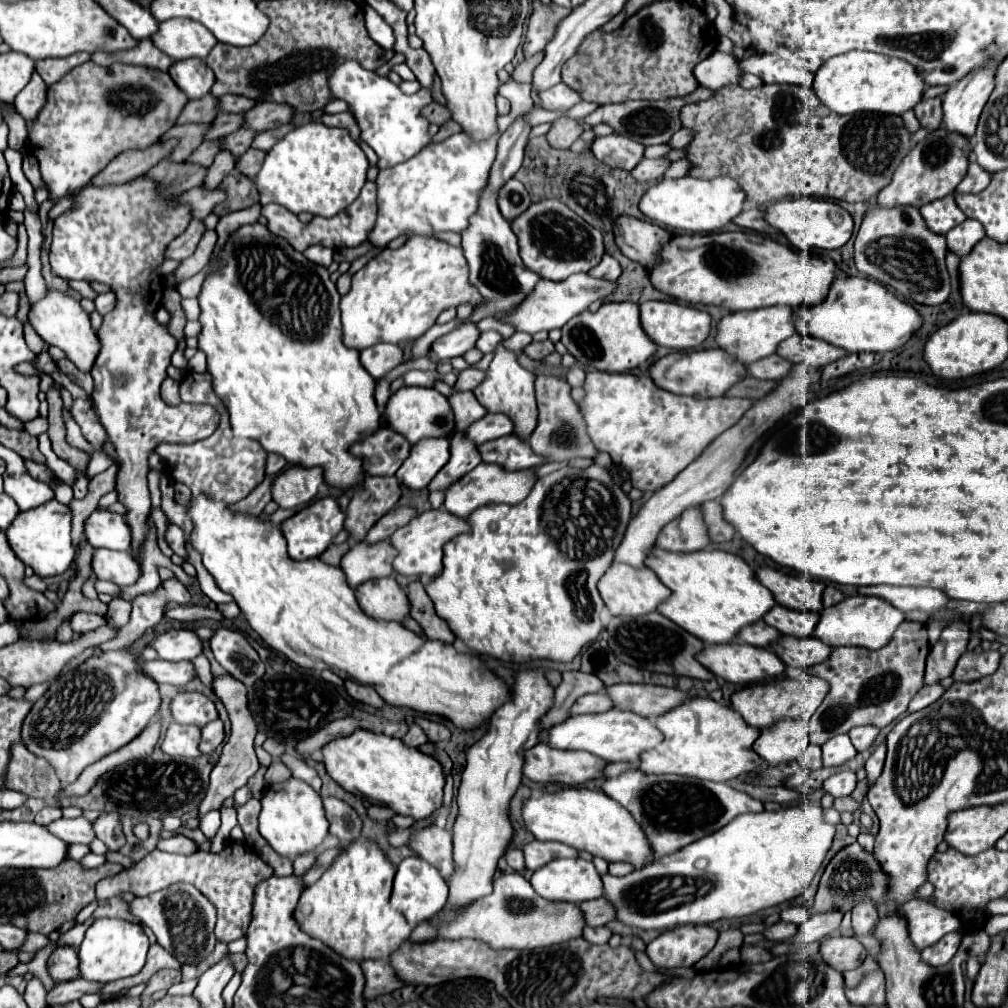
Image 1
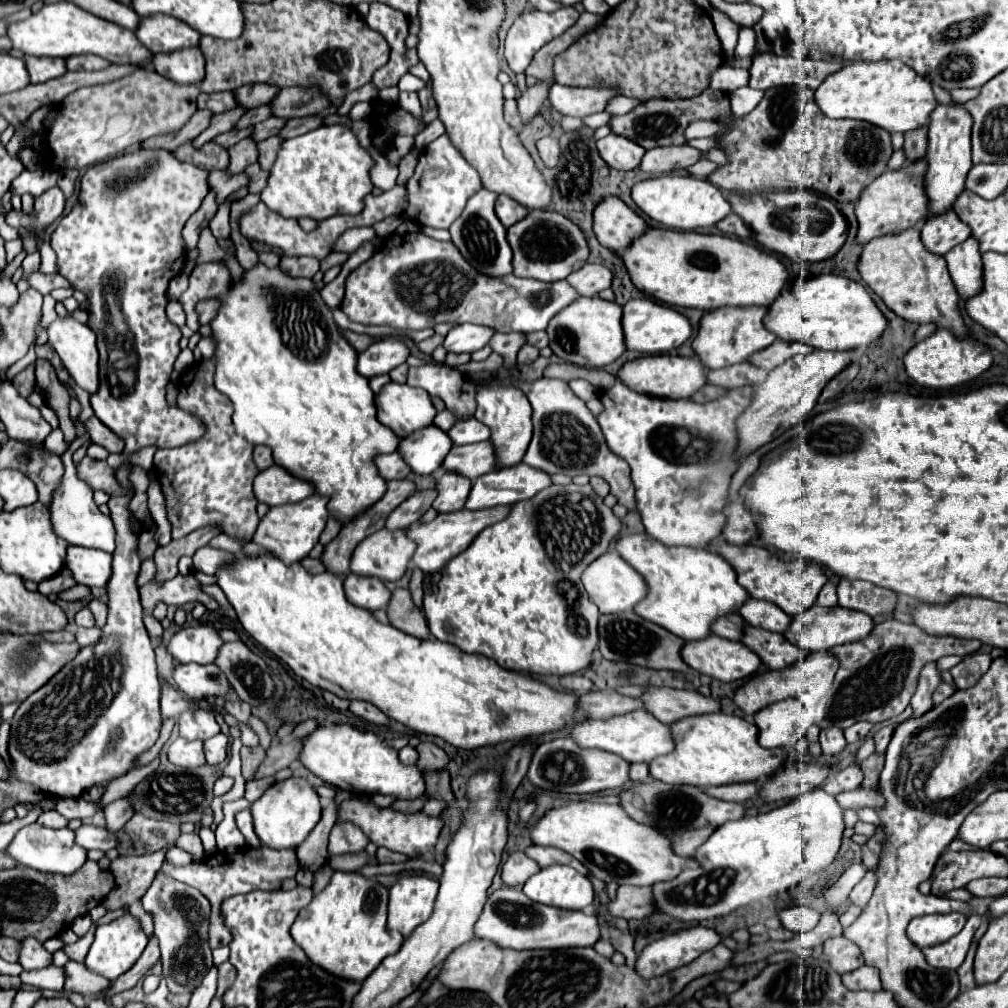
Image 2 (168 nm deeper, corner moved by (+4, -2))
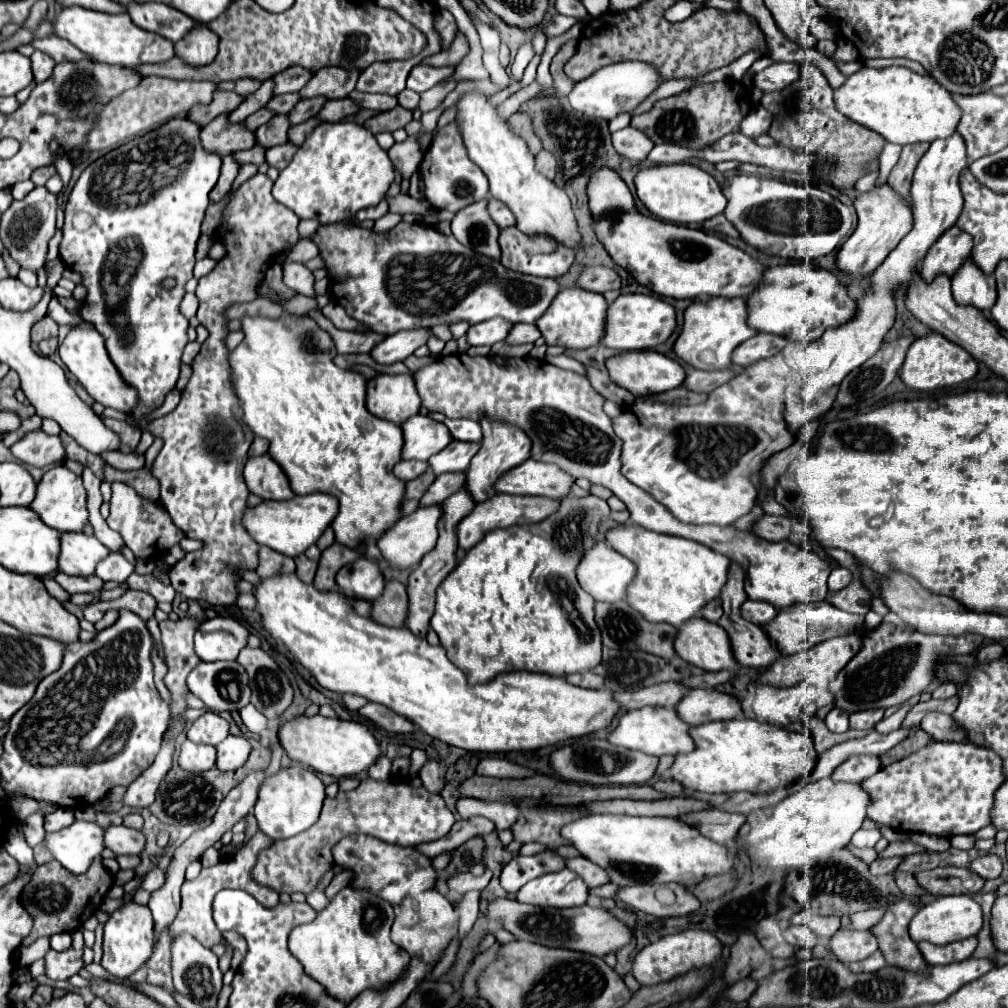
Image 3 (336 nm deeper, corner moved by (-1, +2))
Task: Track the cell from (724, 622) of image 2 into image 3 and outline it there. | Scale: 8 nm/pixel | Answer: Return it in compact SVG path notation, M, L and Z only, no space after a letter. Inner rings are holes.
M714 600L712 604L708 604L708 608L704 608L702 618L706 618L708 622L718 622L722 618L722 600Z

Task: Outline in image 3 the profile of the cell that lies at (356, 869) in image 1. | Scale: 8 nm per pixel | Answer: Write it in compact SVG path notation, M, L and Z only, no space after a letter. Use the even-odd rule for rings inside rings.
M342 888L324 910L308 924L290 932L288 948L304 964L304 970L326 984L334 998L350 1002L366 988L384 988L402 974L410 954L390 938L394 908L390 902L372 894L368 888Z

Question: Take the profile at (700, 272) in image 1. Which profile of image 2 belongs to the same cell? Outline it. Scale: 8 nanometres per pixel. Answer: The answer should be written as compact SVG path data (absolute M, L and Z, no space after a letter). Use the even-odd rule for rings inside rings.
M647 228L641 234L641 240L633 240L631 246L621 252L621 260L631 282L653 300L669 306L699 308L705 312L721 306L769 306L783 292L783 286L789 280L789 270L775 256L759 250L757 246L749 246L727 236L707 236L665 228Z

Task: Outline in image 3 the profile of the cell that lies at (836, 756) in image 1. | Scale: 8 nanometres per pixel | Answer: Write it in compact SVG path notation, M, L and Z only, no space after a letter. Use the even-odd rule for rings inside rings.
M832 708L826 716L826 726L830 732L836 732L836 734L846 732L848 730L848 714L840 712L840 708Z

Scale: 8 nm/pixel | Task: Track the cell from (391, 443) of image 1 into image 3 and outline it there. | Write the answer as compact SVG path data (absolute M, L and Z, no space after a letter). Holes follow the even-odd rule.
M400 460L400 462L394 466L394 474L396 474L400 480L408 482L408 480L420 476L426 468L428 468L428 464L426 464L426 462L420 462L420 460Z

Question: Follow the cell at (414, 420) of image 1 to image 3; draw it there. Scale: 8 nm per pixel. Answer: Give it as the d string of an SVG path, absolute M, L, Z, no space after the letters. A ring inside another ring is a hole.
M380 374L374 380L368 380L366 406L376 418L382 418L382 420L394 422L396 426L402 426L410 416L418 414L422 400L420 400L420 394L418 394L410 374Z

